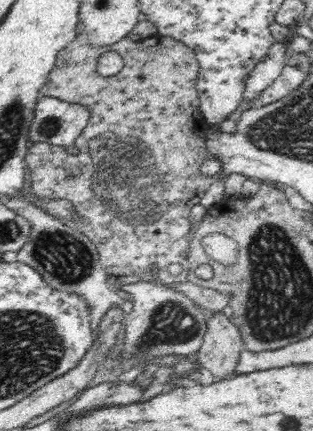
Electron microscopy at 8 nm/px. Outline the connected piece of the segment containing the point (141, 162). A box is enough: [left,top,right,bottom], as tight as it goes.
[24,32,218,287]

